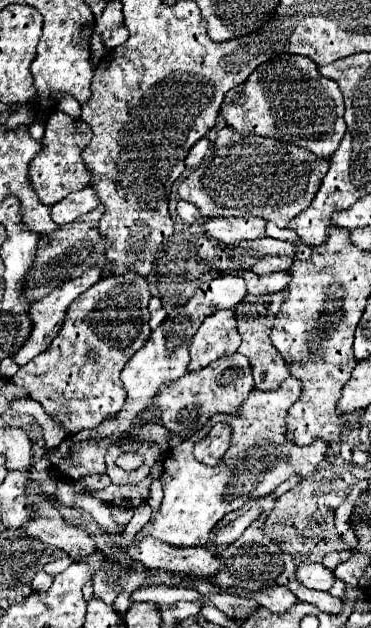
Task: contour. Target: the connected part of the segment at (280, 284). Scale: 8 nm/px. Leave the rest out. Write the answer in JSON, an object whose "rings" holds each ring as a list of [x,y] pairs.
{"rings":[[[237,272],[239,276],[243,276],[243,280],[247,282],[247,292],[249,294],[273,294],[273,292],[281,292],[287,288],[289,284],[289,274],[287,272],[271,272],[267,276],[255,276],[255,272]]]}

